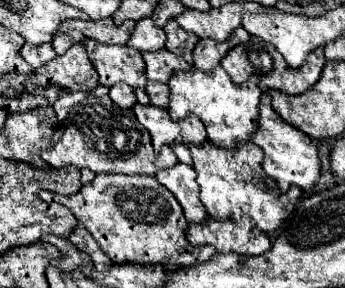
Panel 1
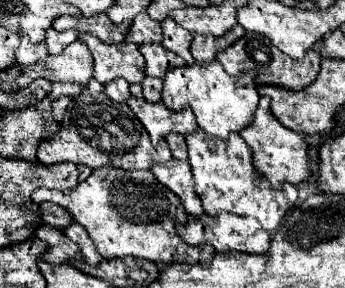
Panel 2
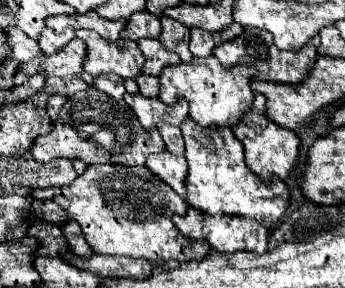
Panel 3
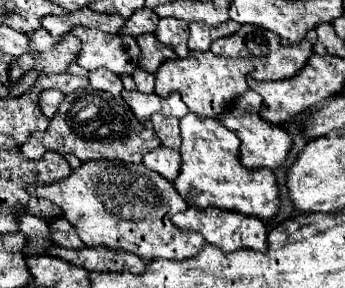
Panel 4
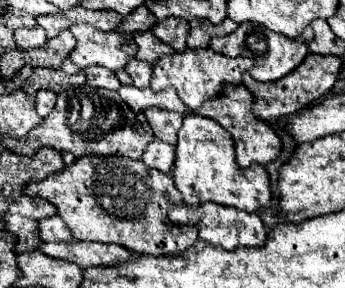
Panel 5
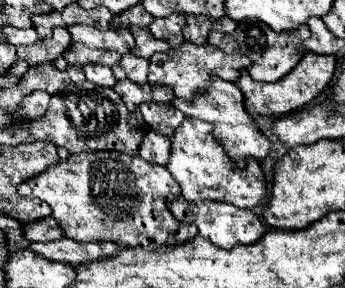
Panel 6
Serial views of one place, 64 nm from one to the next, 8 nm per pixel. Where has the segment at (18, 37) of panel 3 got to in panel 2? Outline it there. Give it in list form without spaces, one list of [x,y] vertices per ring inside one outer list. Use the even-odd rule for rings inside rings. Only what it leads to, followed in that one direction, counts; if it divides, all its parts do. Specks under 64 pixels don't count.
[[[20,36],[20,38],[22,38],[22,44],[20,44],[20,48],[16,50],[16,58],[18,58],[18,62],[20,62],[22,66],[36,64],[36,62],[40,62],[40,60],[44,60],[44,58],[50,56],[46,44],[36,44],[36,46],[34,46],[26,36]]]

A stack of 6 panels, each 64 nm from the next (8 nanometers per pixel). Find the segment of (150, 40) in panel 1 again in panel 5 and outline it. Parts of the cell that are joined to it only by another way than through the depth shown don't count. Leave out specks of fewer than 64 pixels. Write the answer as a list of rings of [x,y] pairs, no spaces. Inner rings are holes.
[[[140,6],[140,8],[136,8],[136,12],[132,12],[132,16],[122,20],[120,30],[130,32],[130,34],[146,32],[146,30],[152,30],[154,24],[156,24],[156,16],[146,6]]]

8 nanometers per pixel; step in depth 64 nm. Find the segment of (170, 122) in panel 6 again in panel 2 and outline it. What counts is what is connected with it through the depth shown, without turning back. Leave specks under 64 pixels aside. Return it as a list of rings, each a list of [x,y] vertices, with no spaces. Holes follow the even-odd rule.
[[[176,134],[176,136],[168,136],[166,142],[168,142],[168,146],[170,146],[170,150],[172,150],[172,156],[174,156],[176,160],[188,160],[184,136],[178,136],[178,134]]]

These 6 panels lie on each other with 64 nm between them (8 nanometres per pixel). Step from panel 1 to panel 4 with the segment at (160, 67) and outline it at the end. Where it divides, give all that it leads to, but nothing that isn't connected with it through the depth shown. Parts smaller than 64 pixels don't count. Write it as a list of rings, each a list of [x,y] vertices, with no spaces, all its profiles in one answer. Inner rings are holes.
[[[154,34],[152,36],[140,36],[136,38],[138,40],[138,46],[142,50],[142,58],[140,58],[140,68],[144,68],[146,72],[150,74],[156,74],[156,70],[160,68],[160,64],[164,60],[174,60],[178,58],[170,48],[164,48],[156,38]]]

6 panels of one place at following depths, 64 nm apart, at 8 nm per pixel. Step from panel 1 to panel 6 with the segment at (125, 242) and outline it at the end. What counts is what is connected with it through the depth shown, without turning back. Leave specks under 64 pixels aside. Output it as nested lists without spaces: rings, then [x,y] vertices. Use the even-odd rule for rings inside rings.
[[[84,152],[74,154],[68,160],[62,160],[56,168],[48,168],[48,172],[26,180],[18,186],[20,196],[40,198],[48,202],[52,208],[52,216],[62,226],[66,238],[76,242],[116,242],[122,248],[144,248],[144,250],[158,250],[172,244],[180,244],[192,240],[196,236],[194,224],[178,222],[166,204],[166,196],[180,194],[180,186],[172,180],[170,172],[164,166],[148,164],[140,156],[126,156],[120,152]]]

